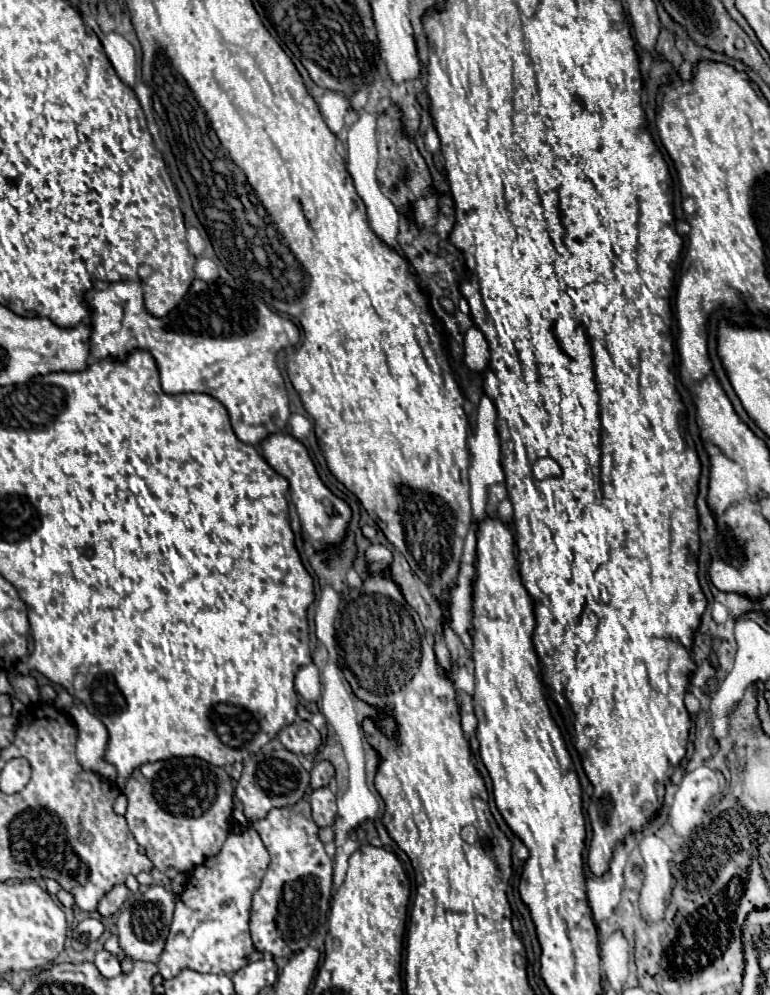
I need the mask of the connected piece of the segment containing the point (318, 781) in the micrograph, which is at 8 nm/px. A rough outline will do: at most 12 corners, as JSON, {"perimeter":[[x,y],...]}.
{"perimeter":[[316,761],[310,771],[312,789],[326,787],[334,767]]}

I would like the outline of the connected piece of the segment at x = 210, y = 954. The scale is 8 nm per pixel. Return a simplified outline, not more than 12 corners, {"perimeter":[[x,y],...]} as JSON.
{"perimeter":[[248,827],[192,871],[156,963],[232,975],[268,863]]}

